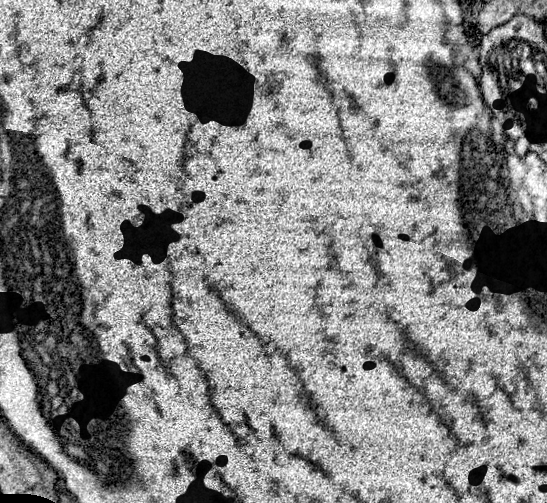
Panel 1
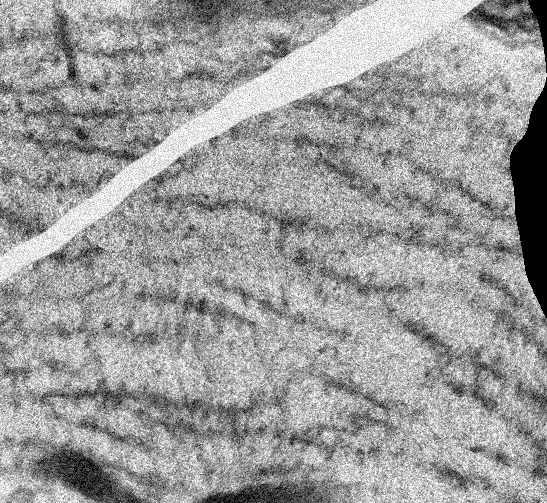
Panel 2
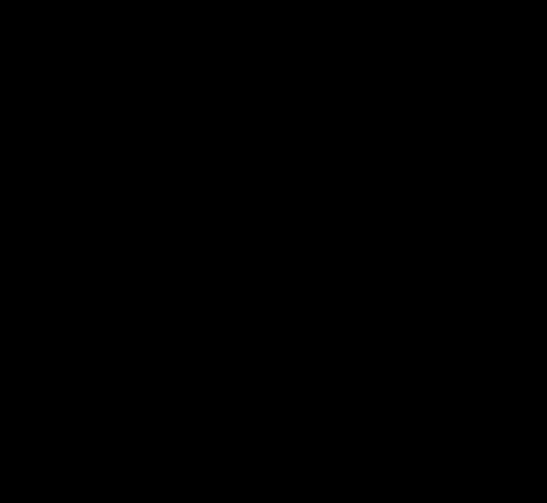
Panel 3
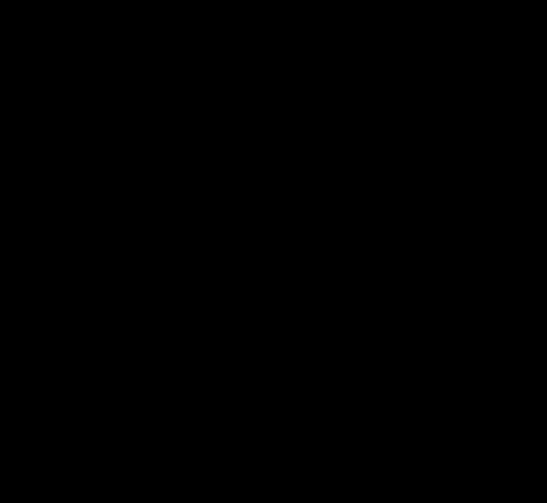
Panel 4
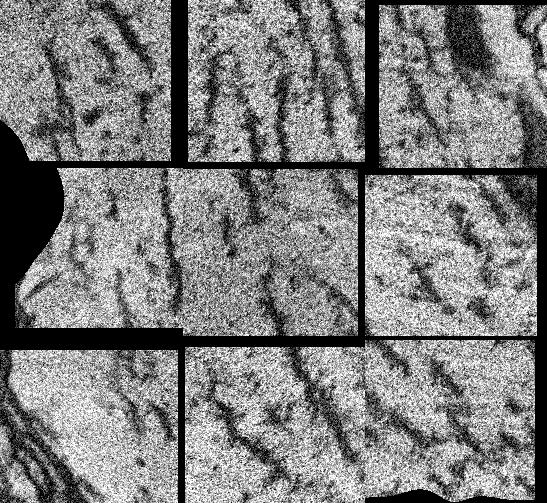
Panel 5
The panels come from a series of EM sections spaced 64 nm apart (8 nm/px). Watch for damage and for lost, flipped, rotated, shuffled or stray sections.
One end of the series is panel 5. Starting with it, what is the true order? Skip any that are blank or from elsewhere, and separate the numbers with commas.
5, 2, 1

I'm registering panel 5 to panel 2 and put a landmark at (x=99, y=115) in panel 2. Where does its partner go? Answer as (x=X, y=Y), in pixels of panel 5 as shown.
(x=133, y=124)

